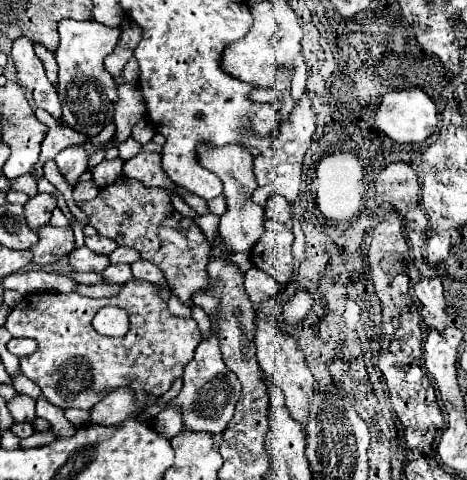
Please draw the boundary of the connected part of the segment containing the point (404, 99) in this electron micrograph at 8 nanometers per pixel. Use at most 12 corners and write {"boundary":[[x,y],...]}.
{"boundary":[[417,87],[383,95],[375,123],[397,143],[437,131],[435,103]]}

